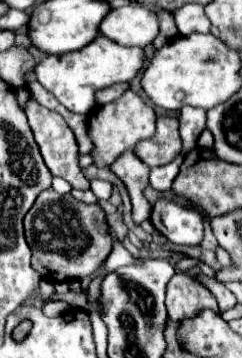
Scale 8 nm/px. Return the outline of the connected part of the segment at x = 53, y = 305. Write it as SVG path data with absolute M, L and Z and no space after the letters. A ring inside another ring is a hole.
M46 302L46 304L42 306L42 312L44 312L46 316L58 316L58 314L68 312L68 310L70 310L70 304L66 304L66 302Z

